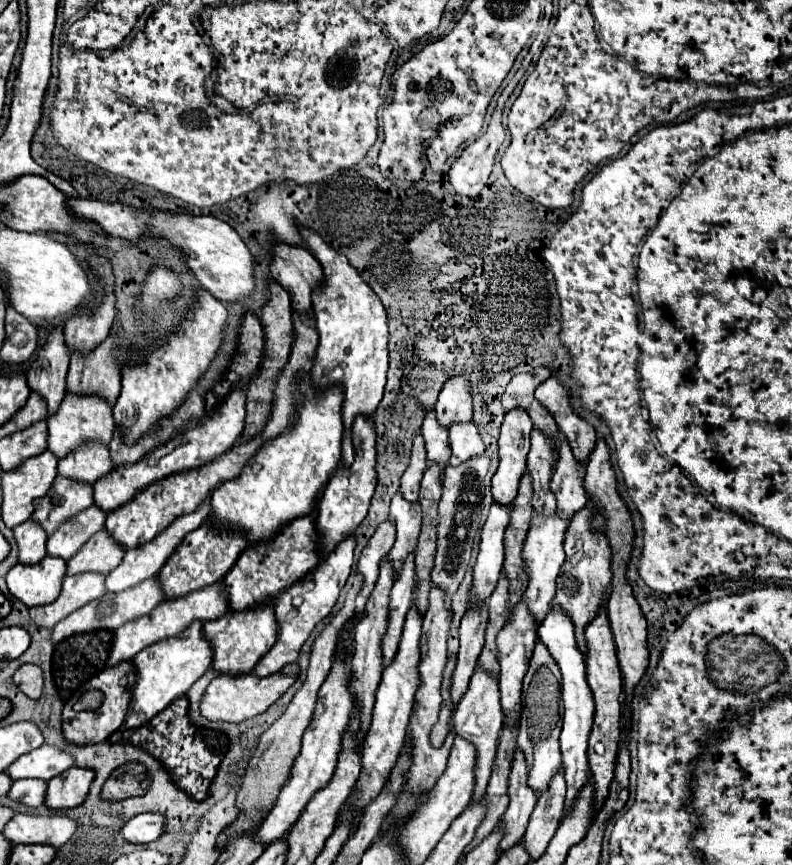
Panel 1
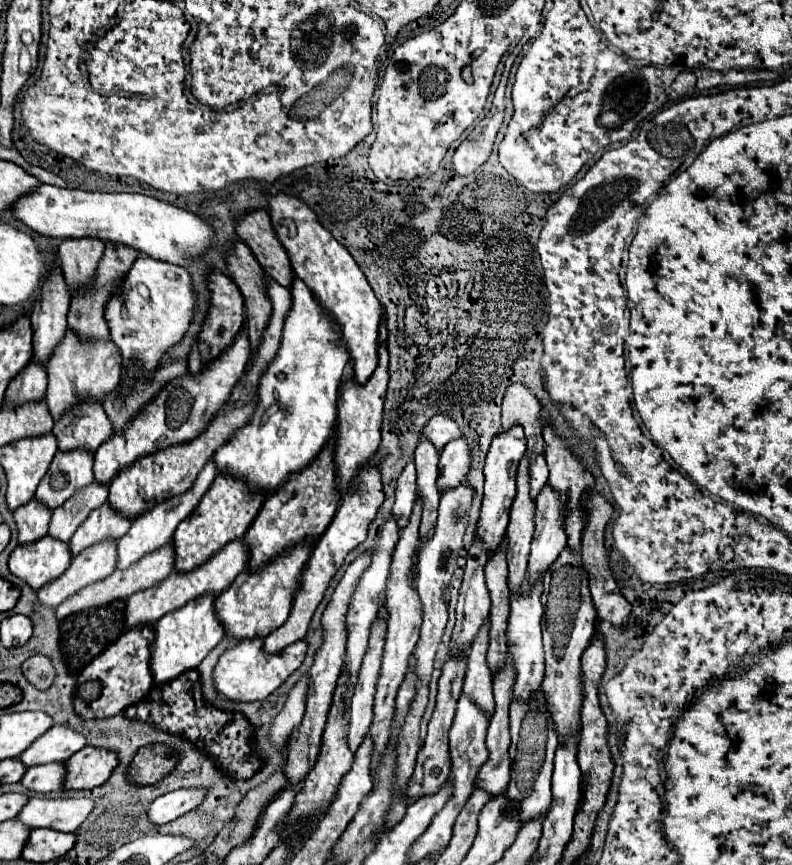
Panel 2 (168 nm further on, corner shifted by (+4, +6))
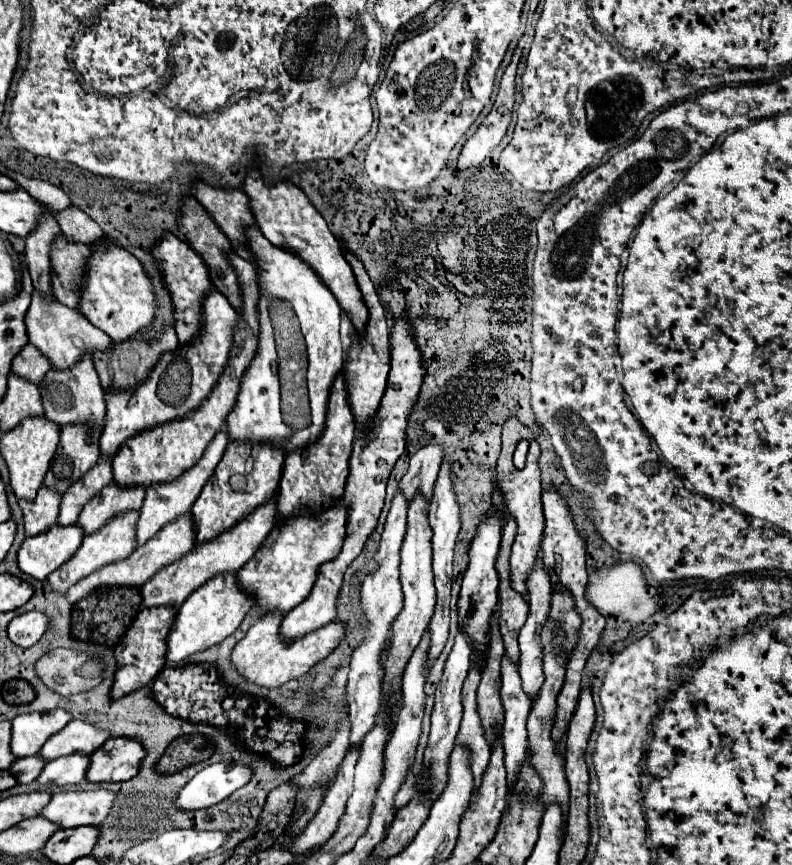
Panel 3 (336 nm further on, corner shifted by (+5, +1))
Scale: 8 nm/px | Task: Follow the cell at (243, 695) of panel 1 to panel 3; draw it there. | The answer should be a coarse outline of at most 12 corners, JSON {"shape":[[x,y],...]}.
{"shape":[[277,612],[235,644],[231,664],[261,688],[303,676],[345,636],[331,622],[283,642]]}

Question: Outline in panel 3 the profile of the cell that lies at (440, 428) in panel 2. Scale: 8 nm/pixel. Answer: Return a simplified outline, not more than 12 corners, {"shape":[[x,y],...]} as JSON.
{"shape":[[427,444],[411,456],[399,490],[411,502],[417,490],[431,498],[445,448]]}

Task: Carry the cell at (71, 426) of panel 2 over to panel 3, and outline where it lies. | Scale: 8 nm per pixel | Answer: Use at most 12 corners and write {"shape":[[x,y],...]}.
{"shape":[[83,356],[41,382],[45,416],[103,428],[105,392]]}

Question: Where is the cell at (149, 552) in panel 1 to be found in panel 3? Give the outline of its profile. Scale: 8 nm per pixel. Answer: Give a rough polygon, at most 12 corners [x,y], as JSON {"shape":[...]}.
{"shape":[[227,428],[199,464],[149,486],[139,510],[137,546],[191,510],[225,454]]}

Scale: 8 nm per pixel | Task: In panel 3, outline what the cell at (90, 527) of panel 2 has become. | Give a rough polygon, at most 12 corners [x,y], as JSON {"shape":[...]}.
{"shape":[[111,482],[89,504],[77,524],[93,534],[105,522],[139,510],[145,488]]}

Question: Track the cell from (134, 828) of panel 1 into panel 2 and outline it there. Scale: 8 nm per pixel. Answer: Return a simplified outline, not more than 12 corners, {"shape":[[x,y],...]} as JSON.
{"shape":[[176,789],[158,797],[148,811],[156,825],[196,809],[208,789]]}

